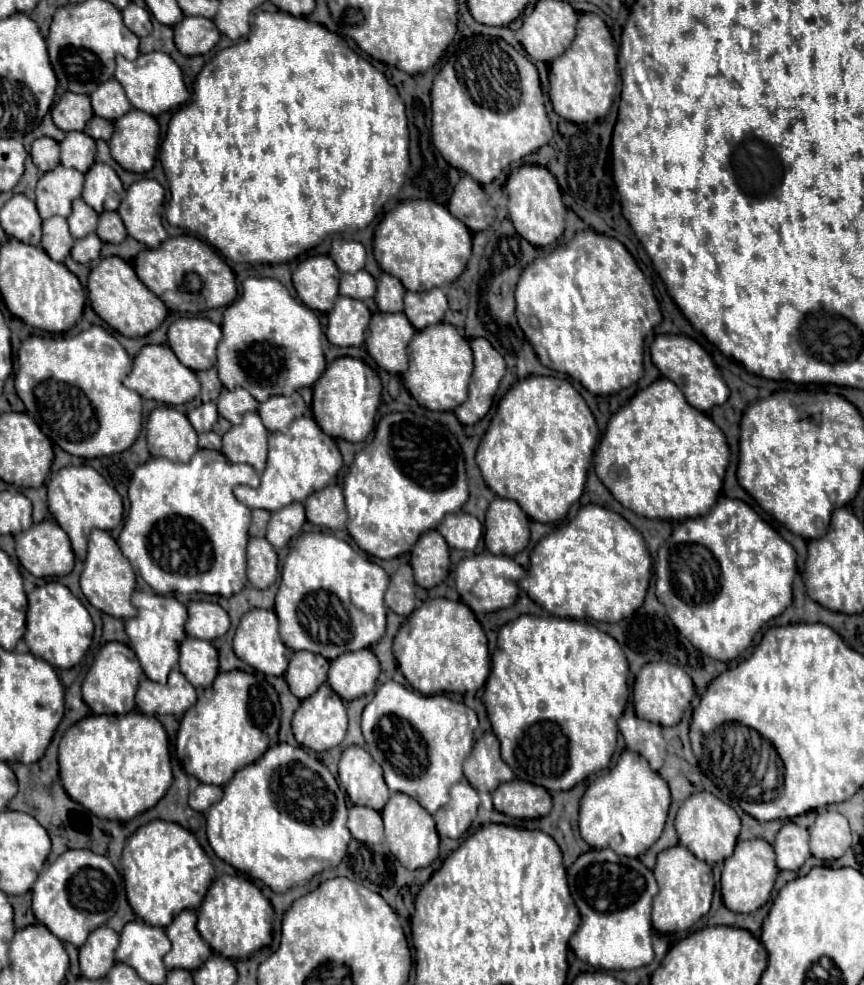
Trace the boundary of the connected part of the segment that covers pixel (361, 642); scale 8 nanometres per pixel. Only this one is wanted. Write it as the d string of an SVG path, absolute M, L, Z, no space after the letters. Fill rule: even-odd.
M303 533L291 545L275 597L279 635L293 651L311 651L333 661L347 651L375 645L385 635L383 595L389 575L331 533Z

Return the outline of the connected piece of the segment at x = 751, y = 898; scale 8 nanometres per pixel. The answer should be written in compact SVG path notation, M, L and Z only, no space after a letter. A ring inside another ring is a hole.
M763 839L739 841L735 845L733 855L725 859L725 867L721 873L721 895L723 895L725 907L735 913L757 911L759 907L763 907L769 901L777 873L779 873L779 869L775 865L775 851L767 841L763 841Z

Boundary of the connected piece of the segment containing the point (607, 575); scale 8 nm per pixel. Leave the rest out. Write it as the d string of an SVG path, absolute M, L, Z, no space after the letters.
M599 505L581 507L579 515L543 537L533 553L529 573L519 581L519 587L543 609L547 609L555 617L563 619L589 619L589 621L605 621L617 623L629 615L633 615L645 599L647 585L651 579L651 555L639 531L631 527L619 513L609 511Z

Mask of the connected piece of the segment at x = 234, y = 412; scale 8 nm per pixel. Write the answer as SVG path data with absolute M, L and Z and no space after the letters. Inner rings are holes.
M237 387L235 391L227 391L223 389L219 399L217 399L217 409L219 415L223 419L227 419L231 425L239 425L243 413L247 411L257 411L257 401L241 387Z

